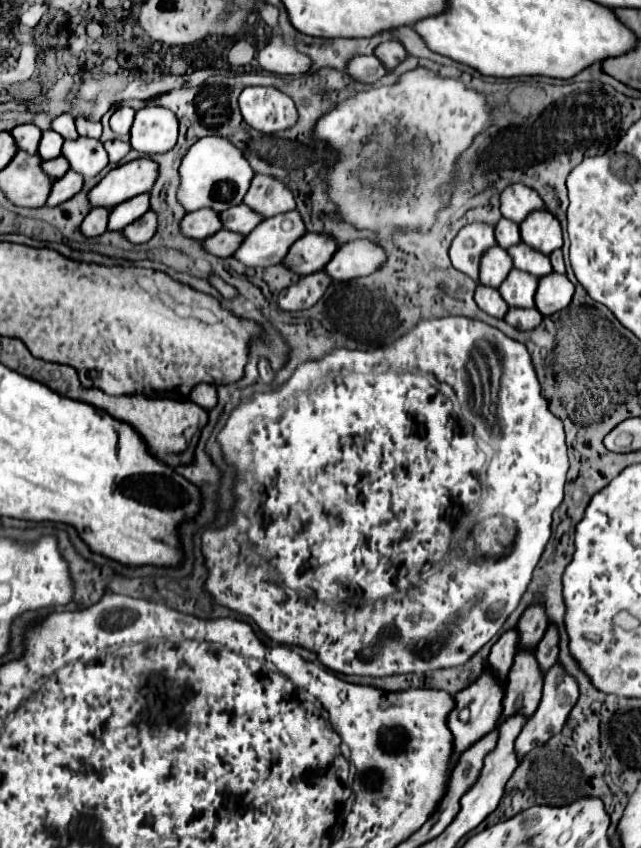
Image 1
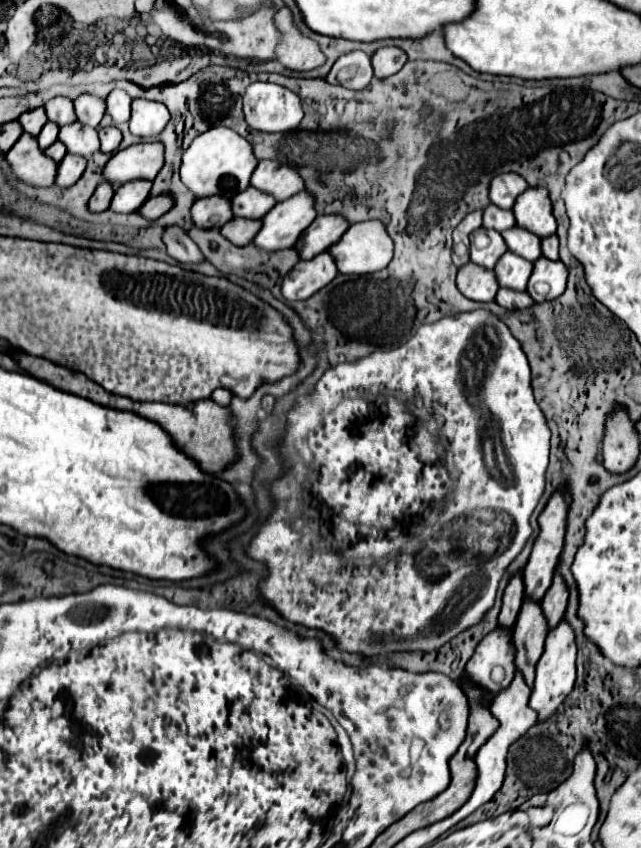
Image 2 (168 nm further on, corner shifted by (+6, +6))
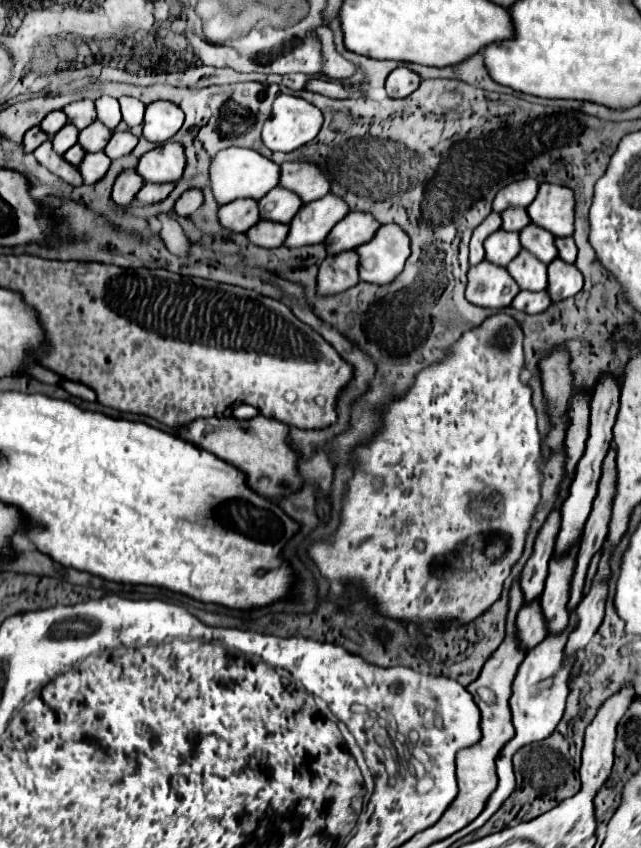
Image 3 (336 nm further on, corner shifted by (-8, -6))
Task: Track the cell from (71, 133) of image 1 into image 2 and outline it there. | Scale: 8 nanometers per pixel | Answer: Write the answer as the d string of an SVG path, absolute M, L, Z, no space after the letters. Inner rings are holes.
M57 96L53 100L49 100L45 104L45 112L47 112L47 118L51 122L55 122L57 126L67 126L67 124L73 124L75 122L75 112L73 112L73 102L69 98L63 98L63 96Z

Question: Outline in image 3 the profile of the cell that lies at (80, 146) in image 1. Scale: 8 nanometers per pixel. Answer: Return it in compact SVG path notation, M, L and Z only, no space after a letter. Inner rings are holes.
M99 120L89 124L79 132L79 144L83 146L85 152L101 152L107 146L107 140L111 138L111 130L107 130Z

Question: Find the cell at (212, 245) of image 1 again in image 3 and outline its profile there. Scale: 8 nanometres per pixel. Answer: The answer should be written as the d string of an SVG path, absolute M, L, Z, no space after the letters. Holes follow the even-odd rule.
M261 220L247 232L249 240L261 248L283 246L287 234L289 234L289 224L279 224L279 222L271 222L271 220Z

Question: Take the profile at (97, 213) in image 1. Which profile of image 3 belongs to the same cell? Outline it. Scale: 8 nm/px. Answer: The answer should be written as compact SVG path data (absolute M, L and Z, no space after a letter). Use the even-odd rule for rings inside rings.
M123 170L113 184L113 200L121 206L129 206L143 184L145 184L145 180L137 172Z

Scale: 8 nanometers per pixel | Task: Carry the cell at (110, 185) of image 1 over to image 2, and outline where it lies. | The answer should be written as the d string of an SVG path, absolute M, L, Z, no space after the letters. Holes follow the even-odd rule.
M159 142L133 144L111 156L103 168L103 176L113 186L121 186L131 180L153 180L161 166L163 148Z

